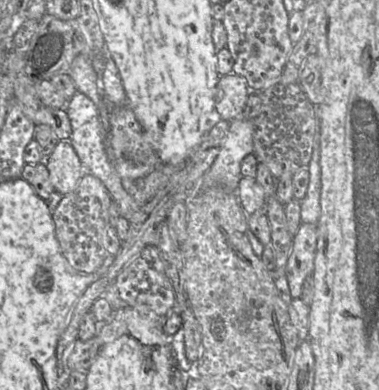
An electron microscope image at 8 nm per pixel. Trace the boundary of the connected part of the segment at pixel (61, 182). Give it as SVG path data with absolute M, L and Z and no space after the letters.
M60 140L45 160L54 190L62 195L72 192L84 174L83 166L69 140Z

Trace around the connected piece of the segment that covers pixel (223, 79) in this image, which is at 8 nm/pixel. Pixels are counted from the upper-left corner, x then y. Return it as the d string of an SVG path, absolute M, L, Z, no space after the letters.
M234 73L221 76L217 84L215 102L215 110L221 119L232 121L239 118L250 91L241 76Z

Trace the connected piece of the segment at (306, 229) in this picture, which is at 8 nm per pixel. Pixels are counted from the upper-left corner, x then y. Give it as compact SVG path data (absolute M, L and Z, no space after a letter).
M301 222L293 238L285 273L292 298L300 298L305 279L312 275L318 241L317 224Z

